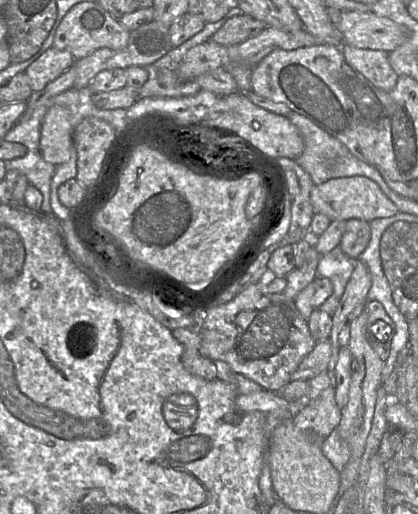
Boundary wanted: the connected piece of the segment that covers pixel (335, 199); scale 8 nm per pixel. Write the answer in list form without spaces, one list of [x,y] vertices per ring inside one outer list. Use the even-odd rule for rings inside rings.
[[[364,176],[332,178],[314,185],[310,194],[314,214],[321,213],[334,220],[361,219],[370,222],[377,218],[388,218],[399,212],[396,205],[383,193],[373,180]]]

